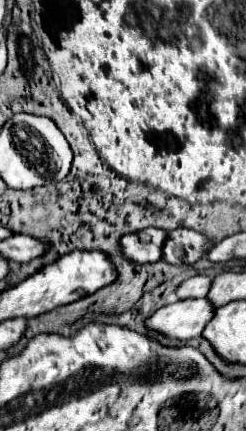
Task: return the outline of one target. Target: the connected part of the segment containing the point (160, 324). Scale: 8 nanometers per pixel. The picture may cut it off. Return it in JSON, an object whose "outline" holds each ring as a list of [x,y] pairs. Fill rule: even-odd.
{"outline":[[[181,299],[171,305],[157,309],[145,323],[149,329],[159,331],[167,337],[187,341],[199,337],[205,325],[213,319],[215,307],[203,299]]]}

